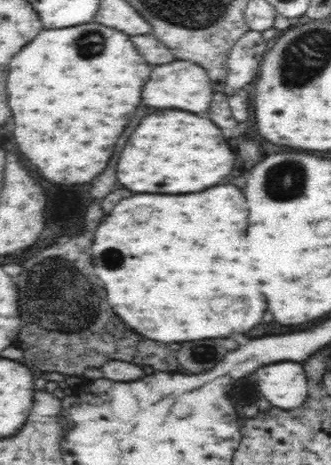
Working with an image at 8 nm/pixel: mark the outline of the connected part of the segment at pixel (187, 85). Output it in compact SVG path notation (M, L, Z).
M173 60L151 69L151 77L143 89L143 103L153 109L183 109L191 113L203 113L209 109L213 88L203 66L187 60Z

